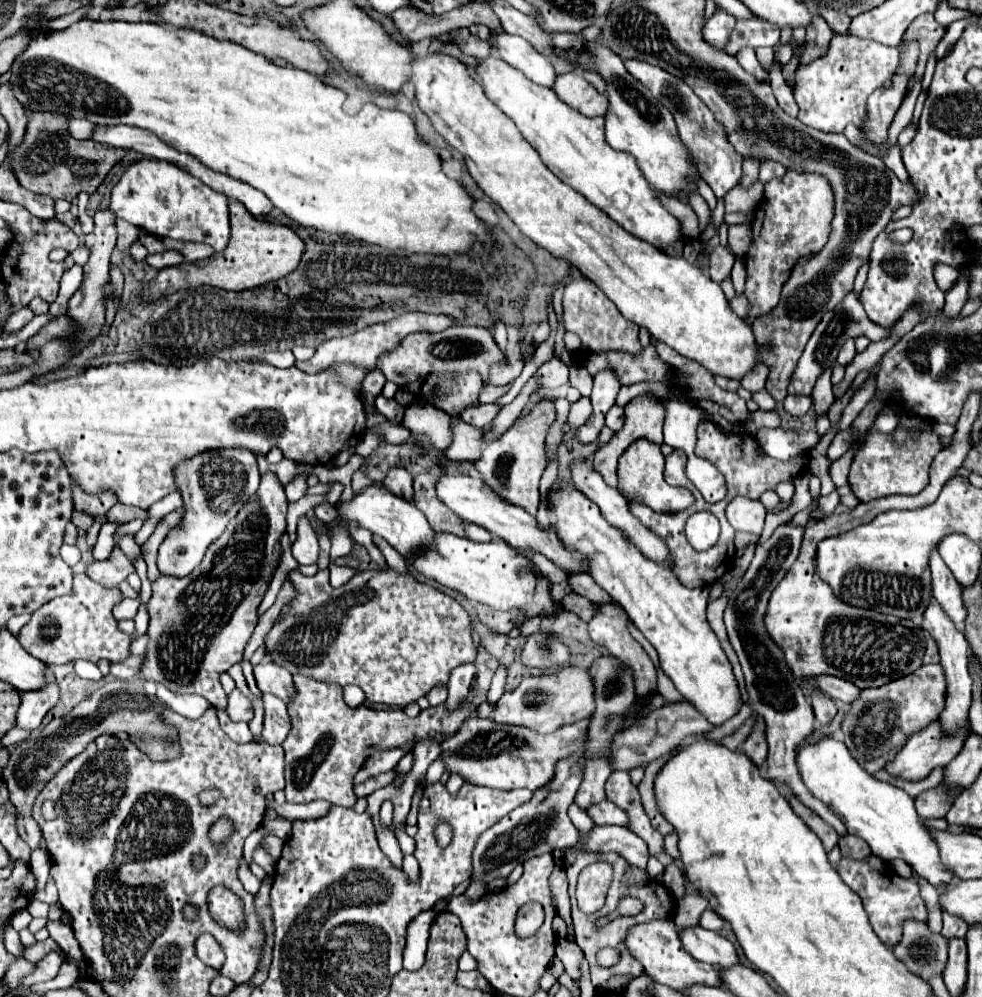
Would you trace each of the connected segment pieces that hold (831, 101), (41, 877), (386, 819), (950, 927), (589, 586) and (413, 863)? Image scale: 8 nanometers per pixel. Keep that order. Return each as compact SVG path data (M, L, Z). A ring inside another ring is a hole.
M834 37L826 55L808 65L798 65L796 69L796 103L800 107L798 119L808 127L826 133L844 133L850 123L862 129L868 119L866 99L886 81L892 81L898 61L900 53L896 47L886 47L866 39Z
M44 847L31 852L30 870L36 877L36 891L32 897L32 899L36 899L36 893L46 887L46 879L48 879L48 871L50 871L50 857Z
M382 803L382 807L380 807L380 823L386 829L394 831L394 805L392 803Z
M942 913L942 919L944 919L944 927L942 927L942 933L944 937L964 937L966 935L966 921L962 917L956 917L956 915L950 915L950 913Z
M587 573L572 574L568 582L574 592L594 603L617 603Z
M404 855L404 873L408 875L410 881L416 881L420 877L420 867L418 867L418 861L414 855Z

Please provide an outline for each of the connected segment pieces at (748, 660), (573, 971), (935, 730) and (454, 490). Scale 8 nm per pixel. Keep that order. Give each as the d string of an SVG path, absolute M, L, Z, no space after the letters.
M778 527L772 537L764 543L756 545L756 553L754 559L742 579L742 583L738 585L738 589L734 591L734 595L730 597L726 611L724 611L724 623L728 629L728 639L734 647L734 651L738 653L740 665L742 665L742 673L744 673L744 683L746 683L746 691L748 691L748 701L744 703L746 713L760 713L766 719L766 737L768 737L768 779L786 785L788 789L792 789L792 793L808 807L812 809L816 815L820 815L828 825L832 825L836 829L838 835L846 835L846 827L844 823L816 797L812 797L812 793L804 787L804 783L800 781L800 777L796 775L796 745L800 745L798 741L812 733L814 729L814 713L812 707L808 703L808 699L804 697L804 693L800 693L800 679L792 677L790 669L784 665L784 657L780 653L780 649L776 649L776 645L772 645L772 639L764 633L764 609L768 605L768 597L772 593L772 589L784 579L784 575L788 573L788 569L792 567L792 563L798 557L800 551L800 543L802 543L802 529L796 527Z
M564 939L556 945L556 957L560 957L560 961L564 963L566 973L574 979L580 981L582 973L580 973L580 963L584 961L584 951L580 947L570 947L570 943Z
M934 721L932 725L928 725L928 727L922 729L920 733L914 733L914 735L908 739L908 743L896 753L896 757L886 763L884 769L886 769L886 773L890 773L892 777L902 779L902 781L912 781L912 783L922 781L922 779L926 779L926 777L932 773L932 769L936 769L936 767L946 767L946 765L960 753L962 745L964 745L964 737L966 737L966 731L958 733L958 735L954 735L954 737L944 735L944 733L940 731L938 721Z
M442 471L438 483L436 483L436 495L438 499L450 507L462 521L468 523L476 523L484 529L488 529L490 533L498 535L500 539L508 541L508 545L518 547L518 549L532 549L538 551L542 555L546 555L548 559L552 559L556 565L560 565L562 569L566 569L568 573L578 573L578 571L586 571L586 559L580 557L578 553L570 553L562 547L560 539L556 537L554 531L540 531L536 517L524 513L524 509L508 505L506 501L500 501L500 497L496 497L496 493L492 493L492 489L488 489L488 485L484 485L480 479L470 477L470 475L462 475L462 473L448 473Z

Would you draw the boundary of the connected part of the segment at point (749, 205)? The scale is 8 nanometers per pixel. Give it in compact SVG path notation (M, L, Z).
M758 181L756 185L752 185L750 189L734 187L732 191L728 191L728 195L724 195L726 213L736 213L736 211L754 209L754 207L758 205L758 201L762 199L762 189L764 189L764 185L762 185L760 181Z

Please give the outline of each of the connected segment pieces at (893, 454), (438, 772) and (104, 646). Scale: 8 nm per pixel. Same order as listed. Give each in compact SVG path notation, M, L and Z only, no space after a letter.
M922 423L924 433L918 441L912 437L906 439L902 447L896 447L890 441L890 435L884 433L870 433L862 449L856 453L850 473L848 473L848 483L852 487L852 493L858 497L858 501L872 501L888 495L916 495L928 485L928 469L934 459L934 455L940 451L940 439L928 431L928 427Z
M436 759L430 767L428 767L428 773L426 773L426 779L424 779L424 789L428 789L428 785L434 785L436 781L440 781L444 773L444 763L440 759Z
M78 573L74 575L74 589L70 595L56 597L32 613L32 619L20 631L20 643L30 655L46 665L62 665L74 659L88 659L92 663L108 659L110 663L120 663L130 657L132 643L132 637L118 627L112 615L112 607L122 599L118 585L104 587L86 573Z

